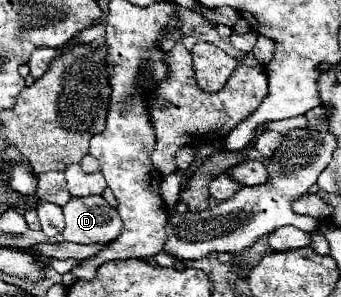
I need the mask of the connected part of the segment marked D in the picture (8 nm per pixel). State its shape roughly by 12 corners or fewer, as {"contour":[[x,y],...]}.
{"contour":[[103,196],[63,206],[63,238],[109,244],[123,228]]}

